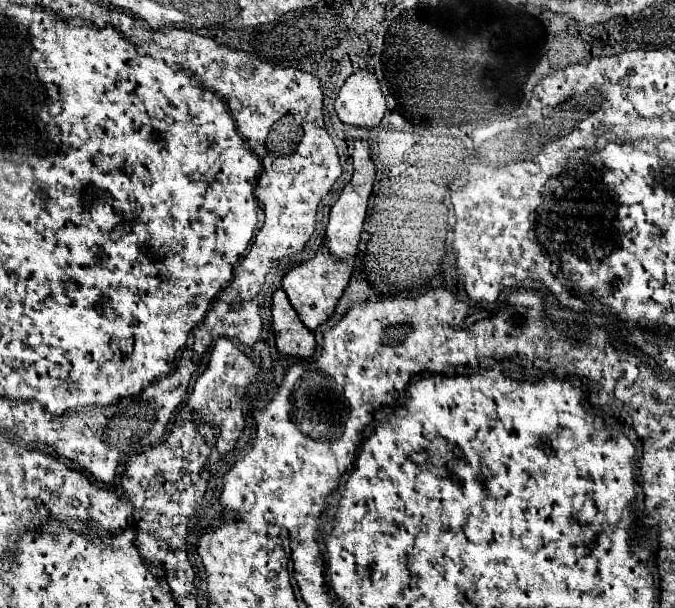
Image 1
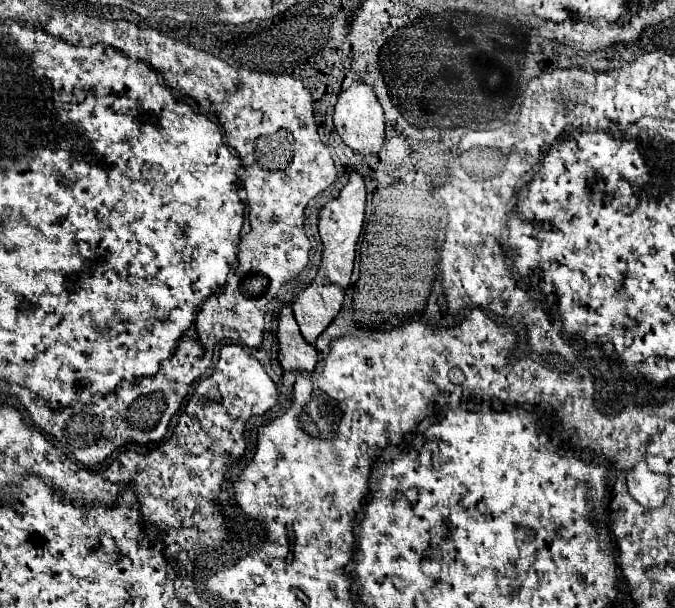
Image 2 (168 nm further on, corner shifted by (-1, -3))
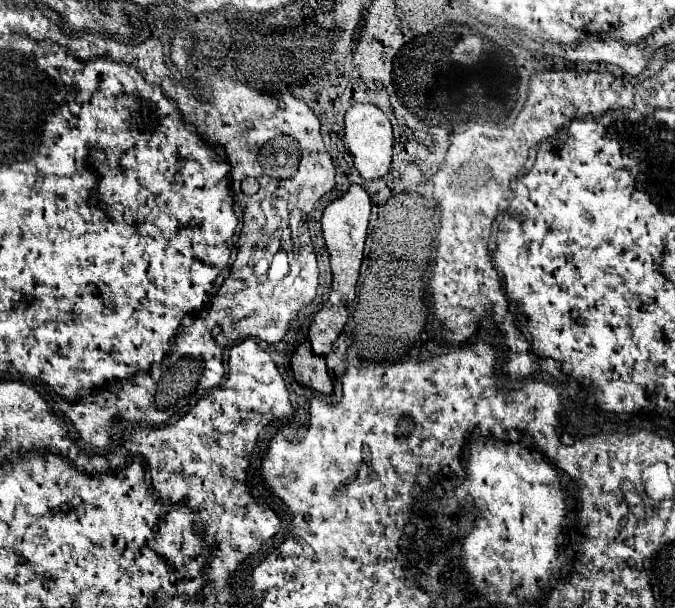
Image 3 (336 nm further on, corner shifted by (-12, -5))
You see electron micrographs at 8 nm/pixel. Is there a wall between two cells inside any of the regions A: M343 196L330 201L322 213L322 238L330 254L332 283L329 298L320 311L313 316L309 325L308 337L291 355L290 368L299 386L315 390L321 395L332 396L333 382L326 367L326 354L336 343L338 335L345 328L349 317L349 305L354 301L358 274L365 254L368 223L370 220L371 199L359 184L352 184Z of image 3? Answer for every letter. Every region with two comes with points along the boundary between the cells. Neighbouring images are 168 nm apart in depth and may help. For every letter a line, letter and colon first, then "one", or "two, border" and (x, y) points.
A: two, border (305, 340), (314, 353), (324, 357)

